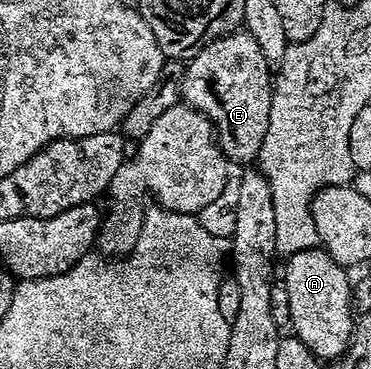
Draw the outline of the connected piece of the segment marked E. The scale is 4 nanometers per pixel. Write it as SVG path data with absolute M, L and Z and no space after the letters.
M244 32L227 34L224 38L217 38L204 46L197 55L184 63L184 67L185 75L181 77L181 97L213 125L213 133L218 146L221 147L221 153L233 164L249 162L252 158L254 161L261 153L263 136L267 136L273 99L271 63L263 56L263 52L259 52L259 44L255 44L253 37Z

